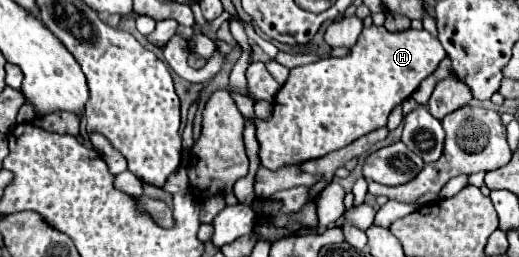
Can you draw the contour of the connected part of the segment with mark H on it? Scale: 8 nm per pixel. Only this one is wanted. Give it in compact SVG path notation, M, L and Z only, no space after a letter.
M384 26L364 28L350 54L344 58L320 58L318 62L290 70L286 84L278 90L272 118L262 122L254 116L252 100L232 92L244 118L256 120L260 162L276 170L284 164L300 164L340 150L356 138L386 124L392 108L420 86L446 56L440 40L426 30L388 32Z

